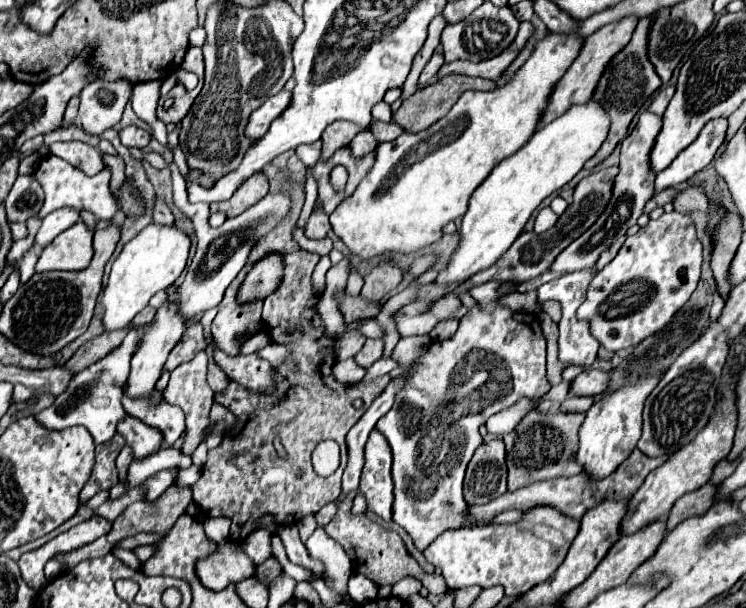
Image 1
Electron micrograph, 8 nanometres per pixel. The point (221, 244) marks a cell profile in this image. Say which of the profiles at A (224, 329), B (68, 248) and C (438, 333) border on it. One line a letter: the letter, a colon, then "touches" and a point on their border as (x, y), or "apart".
A: touches (230, 283)
B: apart
C: apart

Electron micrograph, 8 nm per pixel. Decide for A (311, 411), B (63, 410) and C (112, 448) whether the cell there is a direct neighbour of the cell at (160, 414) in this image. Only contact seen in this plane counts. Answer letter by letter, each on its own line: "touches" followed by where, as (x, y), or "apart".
A: apart
B: touches (123, 403)
C: apart

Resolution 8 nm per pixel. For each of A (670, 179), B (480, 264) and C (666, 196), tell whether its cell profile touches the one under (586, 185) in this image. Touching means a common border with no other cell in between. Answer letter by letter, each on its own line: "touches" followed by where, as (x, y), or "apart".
A: apart
B: touches (496, 260)
C: apart

